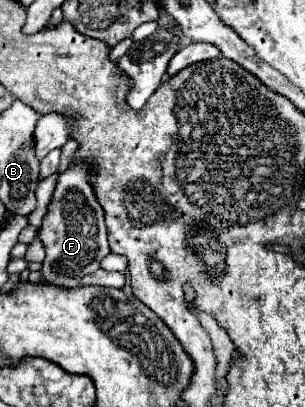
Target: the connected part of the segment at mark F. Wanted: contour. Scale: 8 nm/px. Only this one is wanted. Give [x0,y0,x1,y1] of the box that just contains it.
[39,161,111,287]

